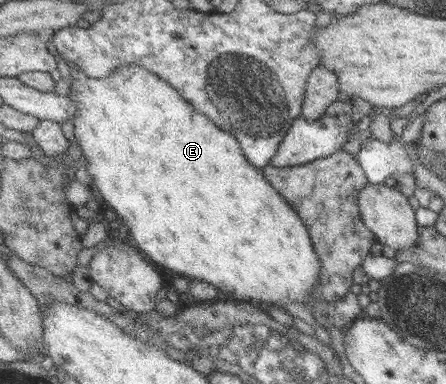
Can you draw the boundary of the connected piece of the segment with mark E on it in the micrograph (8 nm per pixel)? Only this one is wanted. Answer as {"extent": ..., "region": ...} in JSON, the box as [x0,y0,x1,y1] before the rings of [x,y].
{"extent":[70,64,320,308],"region":[[[136,64],[123,65],[117,68],[115,71],[111,71],[109,75],[103,78],[89,76],[83,70],[83,68],[77,66],[71,70],[71,76],[72,85],[70,88],[70,97],[71,100],[77,105],[77,109],[79,109],[79,116],[77,116],[75,120],[72,120],[72,124],[74,126],[74,134],[77,138],[77,143],[83,149],[84,156],[88,161],[87,170],[93,178],[93,191],[96,192],[98,198],[102,199],[102,202],[105,202],[105,204],[114,210],[117,219],[123,222],[124,229],[127,230],[127,234],[131,235],[133,242],[135,242],[135,246],[137,246],[137,249],[139,252],[141,252],[141,254],[144,254],[147,259],[150,258],[153,263],[168,268],[178,275],[183,275],[184,277],[189,277],[198,281],[207,282],[207,284],[211,284],[211,286],[214,286],[221,293],[221,297],[224,300],[246,300],[247,302],[259,304],[260,306],[264,306],[265,304],[279,307],[279,303],[285,300],[285,298],[288,298],[289,300],[293,300],[293,302],[301,302],[305,304],[307,308],[311,306],[309,304],[310,292],[314,287],[314,282],[316,281],[320,265],[319,259],[317,259],[317,256],[315,253],[313,253],[313,247],[308,235],[308,230],[305,228],[305,225],[301,222],[301,219],[298,217],[298,214],[294,211],[292,206],[287,204],[287,201],[283,200],[283,197],[278,193],[278,191],[276,191],[275,188],[273,188],[272,185],[267,182],[267,179],[262,175],[260,169],[256,169],[254,166],[251,166],[251,164],[248,163],[248,160],[245,158],[245,156],[243,156],[239,143],[234,136],[231,136],[231,134],[225,132],[224,130],[219,130],[219,128],[217,128],[217,126],[215,126],[211,120],[208,120],[205,116],[200,115],[199,112],[195,112],[195,110],[191,108],[191,104],[189,104],[167,81],[161,80],[154,72],[149,72],[142,66]]]}

